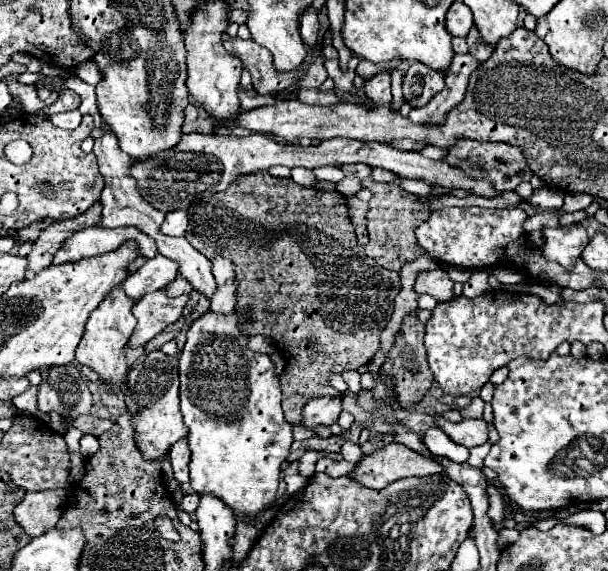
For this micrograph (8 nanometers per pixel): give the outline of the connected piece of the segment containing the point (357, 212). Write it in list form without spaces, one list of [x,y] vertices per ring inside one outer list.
[[[351,197],[349,199],[349,215],[351,215],[351,221],[355,225],[355,233],[357,235],[365,235],[367,229],[365,229],[365,213],[367,213],[367,203],[359,201],[357,197]]]

